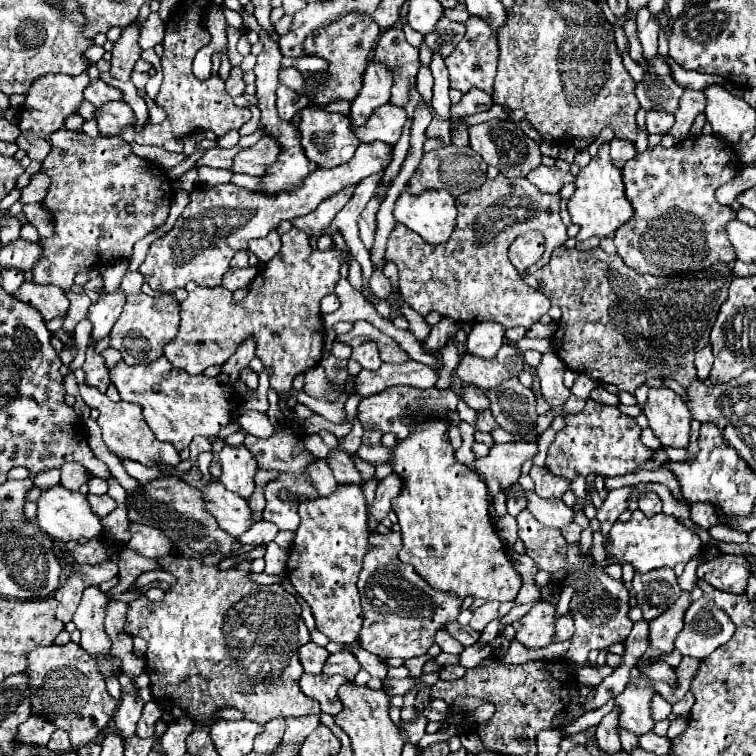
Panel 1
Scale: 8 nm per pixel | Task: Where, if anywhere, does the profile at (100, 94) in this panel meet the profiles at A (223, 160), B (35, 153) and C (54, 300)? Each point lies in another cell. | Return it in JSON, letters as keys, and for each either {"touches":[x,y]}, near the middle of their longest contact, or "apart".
{"A":"apart","B":{"touches":[84,89]},"C":"apart"}

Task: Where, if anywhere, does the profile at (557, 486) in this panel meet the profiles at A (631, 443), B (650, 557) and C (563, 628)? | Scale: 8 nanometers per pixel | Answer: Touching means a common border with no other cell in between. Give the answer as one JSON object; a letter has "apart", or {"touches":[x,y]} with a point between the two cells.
{"A":{"touches":[556,475]},"B":"apart","C":"apart"}

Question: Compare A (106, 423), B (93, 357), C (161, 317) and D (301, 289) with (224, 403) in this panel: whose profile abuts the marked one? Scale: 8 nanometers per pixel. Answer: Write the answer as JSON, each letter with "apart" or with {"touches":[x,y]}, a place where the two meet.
{"A":{"touches":[149,425]},"B":{"touches":[109,376]},"C":{"touches":[141,364]},"D":{"touches":[179,368]}}

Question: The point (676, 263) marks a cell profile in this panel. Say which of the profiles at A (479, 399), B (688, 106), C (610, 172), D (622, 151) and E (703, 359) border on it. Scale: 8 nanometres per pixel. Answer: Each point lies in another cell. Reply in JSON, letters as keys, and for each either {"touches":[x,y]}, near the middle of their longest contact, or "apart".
{"A":"apart","B":{"touches":[683,138]},"C":{"touches":[627,199]},"D":{"touches":[629,160]},"E":"apart"}

